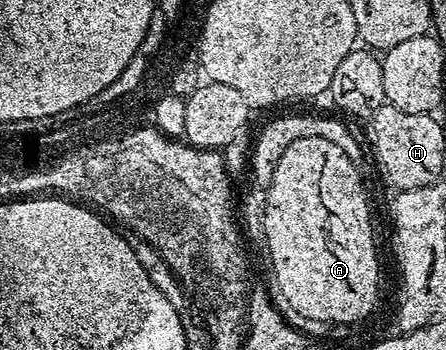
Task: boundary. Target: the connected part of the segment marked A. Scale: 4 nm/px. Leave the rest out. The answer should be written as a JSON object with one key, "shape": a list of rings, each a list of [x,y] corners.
{"shape":[[[306,136],[297,138],[281,154],[281,162],[277,162],[277,170],[273,170],[270,186],[265,189],[267,201],[263,204],[263,236],[267,239],[267,252],[271,255],[271,268],[275,271],[275,284],[281,295],[287,299],[287,308],[297,310],[297,314],[305,314],[305,318],[317,318],[317,322],[333,322],[354,326],[363,320],[375,308],[379,300],[379,256],[375,253],[375,228],[371,225],[371,208],[367,205],[367,192],[363,189],[363,180],[359,177],[356,161],[350,160],[341,150],[341,146],[333,146],[323,136]]]}

